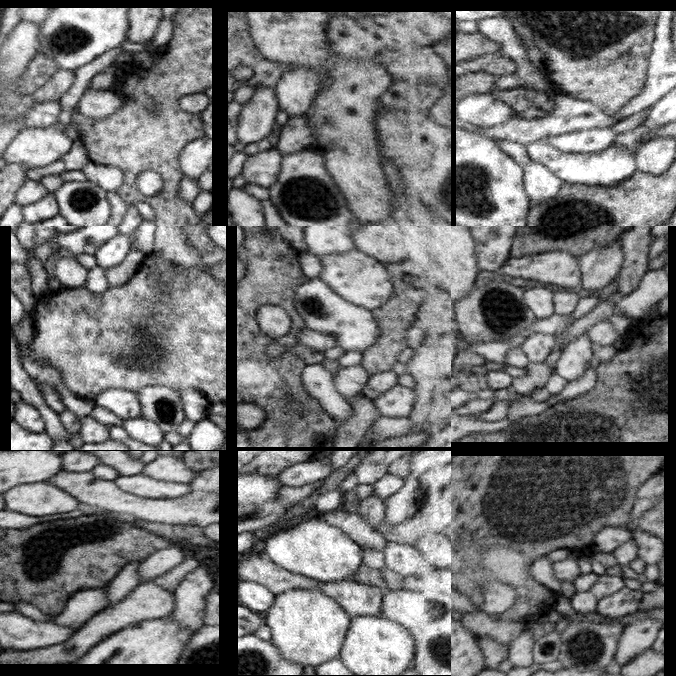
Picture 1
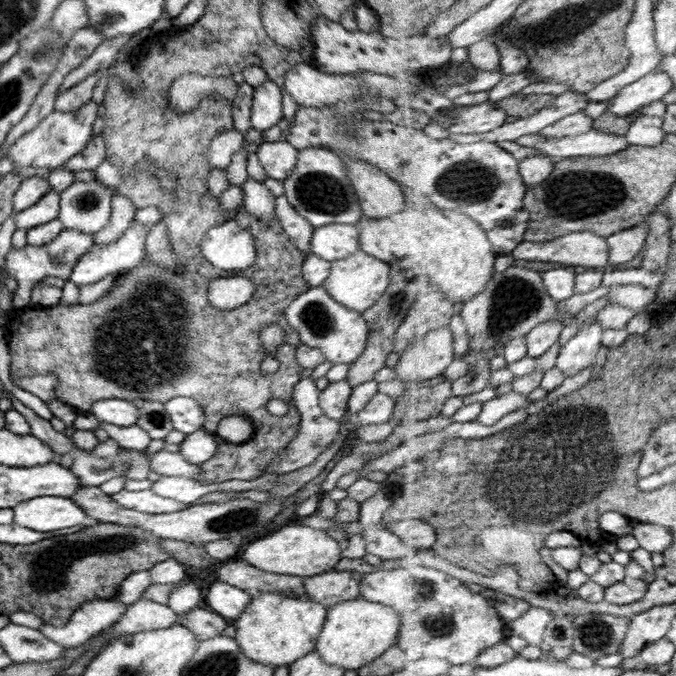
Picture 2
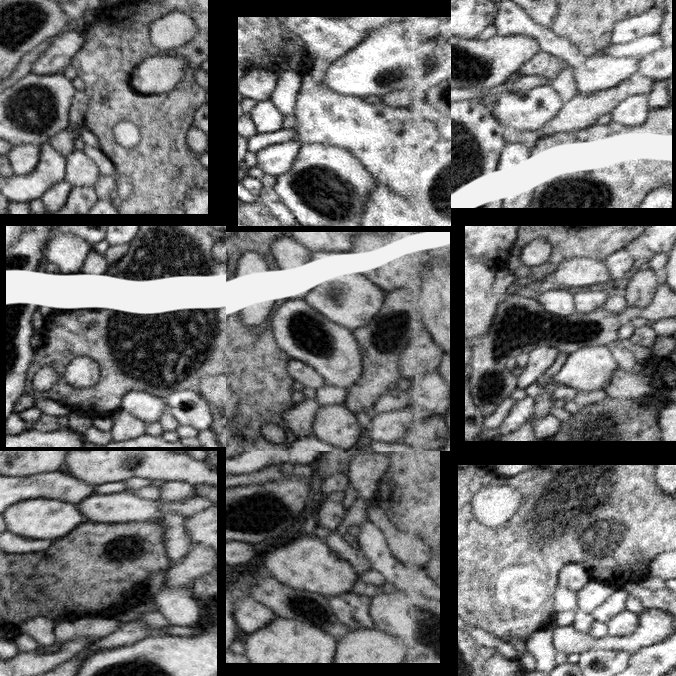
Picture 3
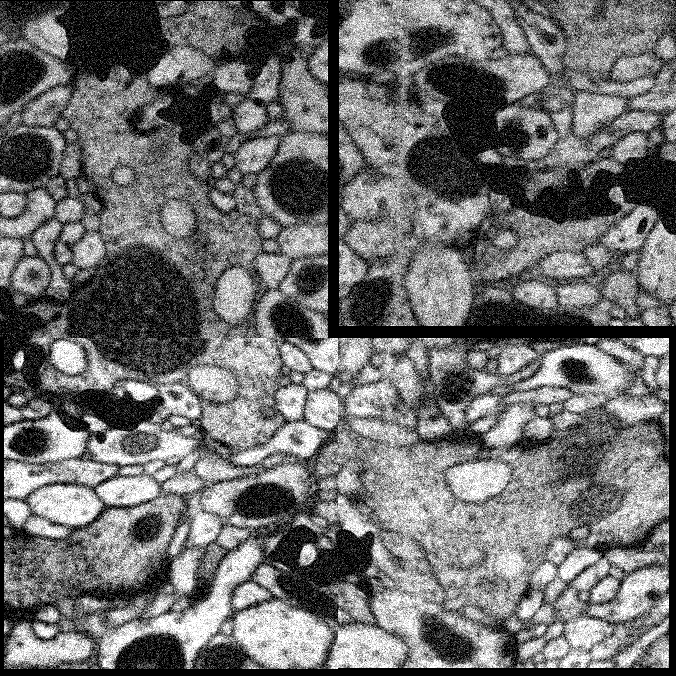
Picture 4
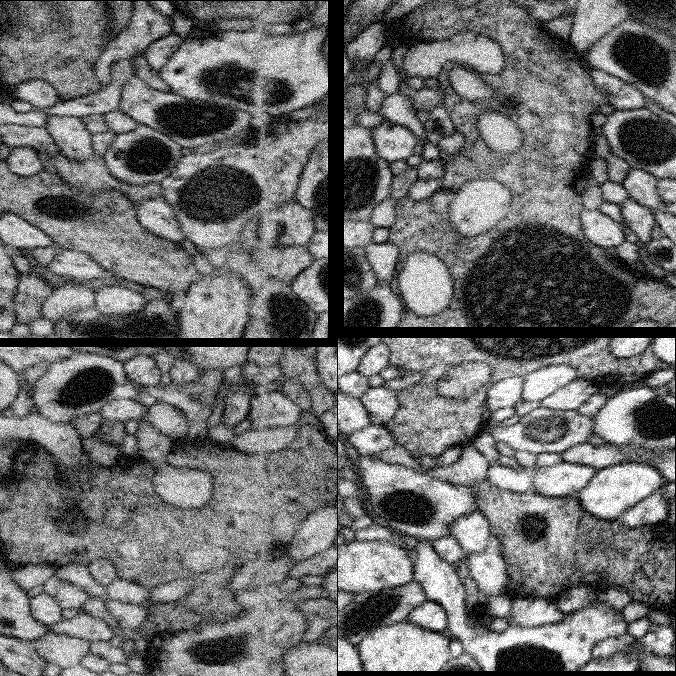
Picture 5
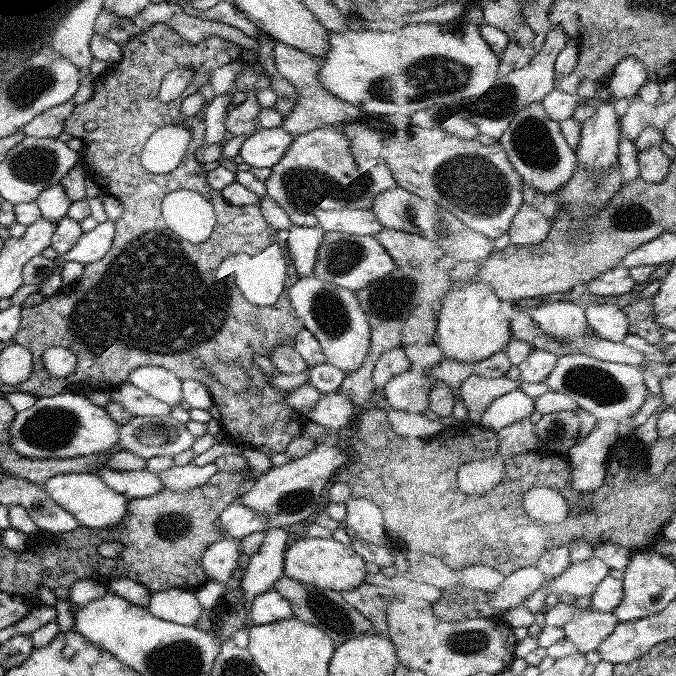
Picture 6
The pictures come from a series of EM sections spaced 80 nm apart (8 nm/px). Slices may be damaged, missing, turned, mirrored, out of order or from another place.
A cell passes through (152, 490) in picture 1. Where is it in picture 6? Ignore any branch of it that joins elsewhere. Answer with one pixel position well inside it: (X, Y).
(137, 485)

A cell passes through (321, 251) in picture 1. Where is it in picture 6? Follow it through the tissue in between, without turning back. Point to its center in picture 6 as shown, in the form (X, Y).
(362, 223)

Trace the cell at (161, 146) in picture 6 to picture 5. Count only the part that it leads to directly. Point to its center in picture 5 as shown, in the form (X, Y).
(502, 134)

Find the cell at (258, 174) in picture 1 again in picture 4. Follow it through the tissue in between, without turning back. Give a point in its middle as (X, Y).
(253, 156)

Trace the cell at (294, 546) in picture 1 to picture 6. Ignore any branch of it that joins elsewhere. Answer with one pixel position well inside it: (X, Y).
(323, 563)

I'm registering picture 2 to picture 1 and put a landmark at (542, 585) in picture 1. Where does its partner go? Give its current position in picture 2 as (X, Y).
(550, 567)

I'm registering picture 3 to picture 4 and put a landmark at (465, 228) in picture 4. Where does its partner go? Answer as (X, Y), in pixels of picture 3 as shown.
(492, 247)

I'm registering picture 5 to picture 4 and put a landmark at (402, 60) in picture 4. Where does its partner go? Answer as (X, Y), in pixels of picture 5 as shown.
(261, 100)

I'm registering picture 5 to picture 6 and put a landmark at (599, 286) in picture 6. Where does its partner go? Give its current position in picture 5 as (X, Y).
(80, 271)

